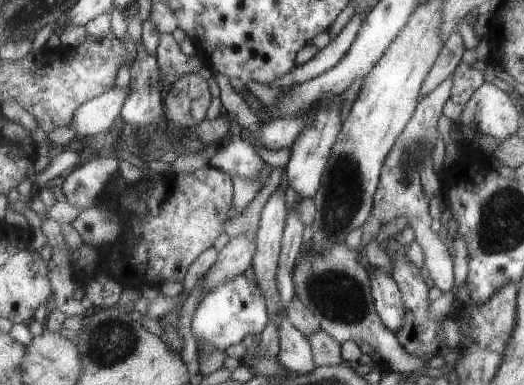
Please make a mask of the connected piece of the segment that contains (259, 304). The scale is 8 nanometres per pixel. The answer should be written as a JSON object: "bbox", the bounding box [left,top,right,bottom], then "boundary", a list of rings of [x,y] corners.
{"bbox":[192,273,270,351],"boundary":[[[241,273],[233,279],[211,289],[198,303],[192,317],[192,333],[196,341],[205,341],[221,351],[226,351],[231,345],[243,343],[247,335],[260,335],[269,323],[270,313],[267,307],[267,296],[263,293],[256,277],[249,279]]]}

